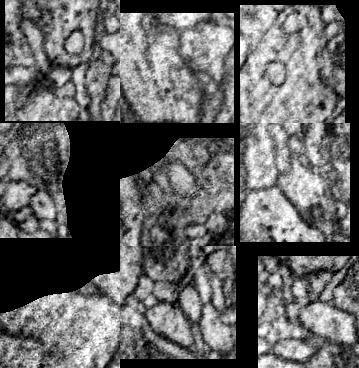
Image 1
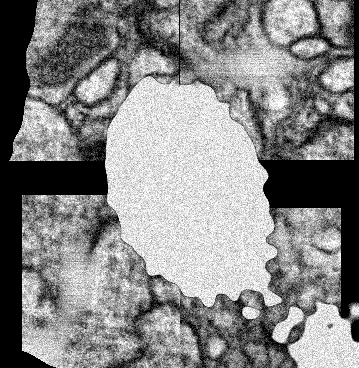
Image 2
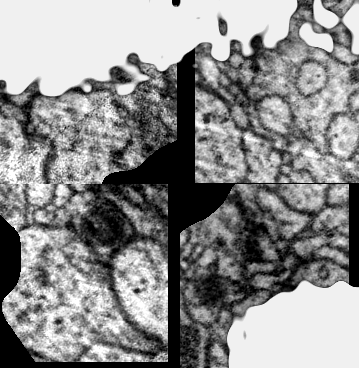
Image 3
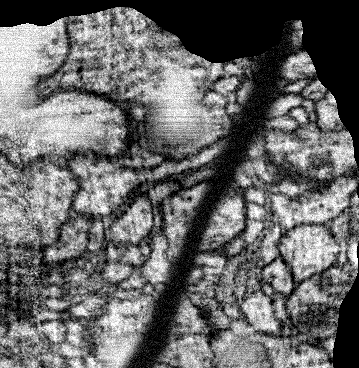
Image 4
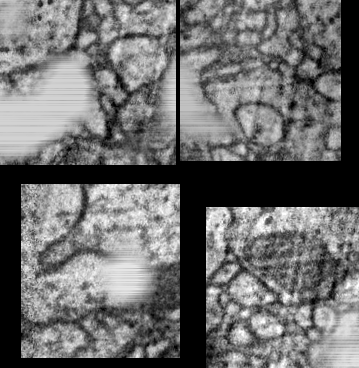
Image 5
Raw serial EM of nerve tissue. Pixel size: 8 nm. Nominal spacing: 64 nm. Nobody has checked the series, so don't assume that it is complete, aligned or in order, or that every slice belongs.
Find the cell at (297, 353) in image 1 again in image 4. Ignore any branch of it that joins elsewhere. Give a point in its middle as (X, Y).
(277, 273)

